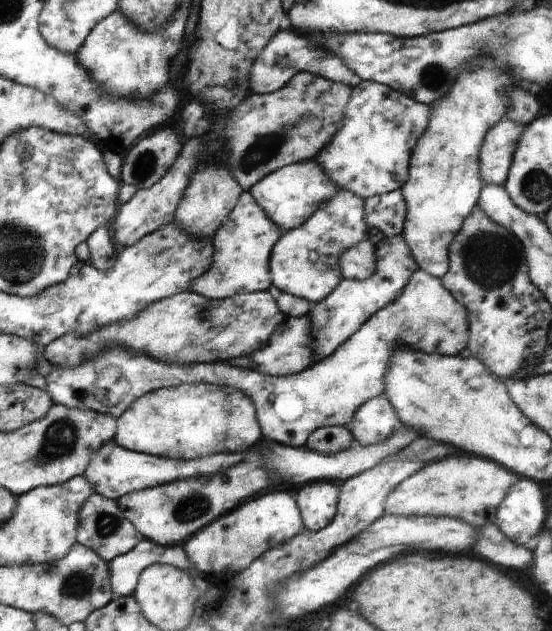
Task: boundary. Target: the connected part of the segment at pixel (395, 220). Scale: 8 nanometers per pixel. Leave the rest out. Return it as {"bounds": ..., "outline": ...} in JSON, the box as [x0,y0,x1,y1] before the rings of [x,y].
{"bounds":[366,189,407,237],"outline":[[[401,189],[366,199],[366,220],[370,229],[381,230],[385,237],[402,234],[407,214],[406,200]]]}

